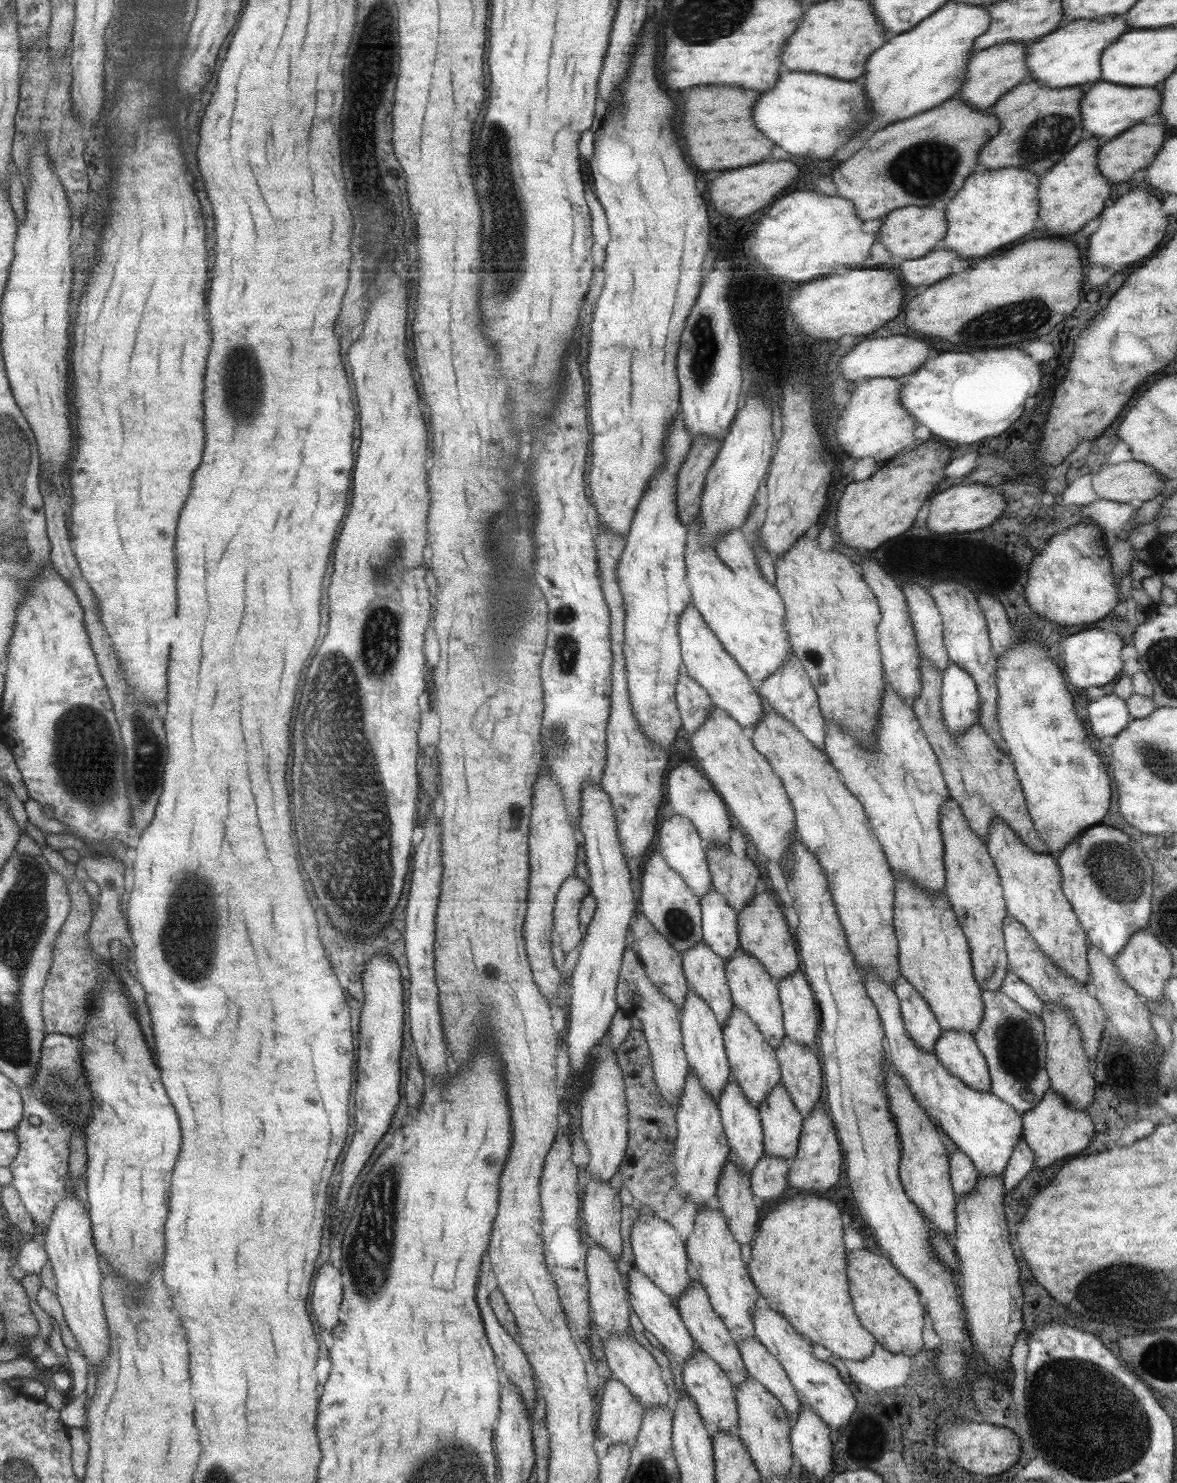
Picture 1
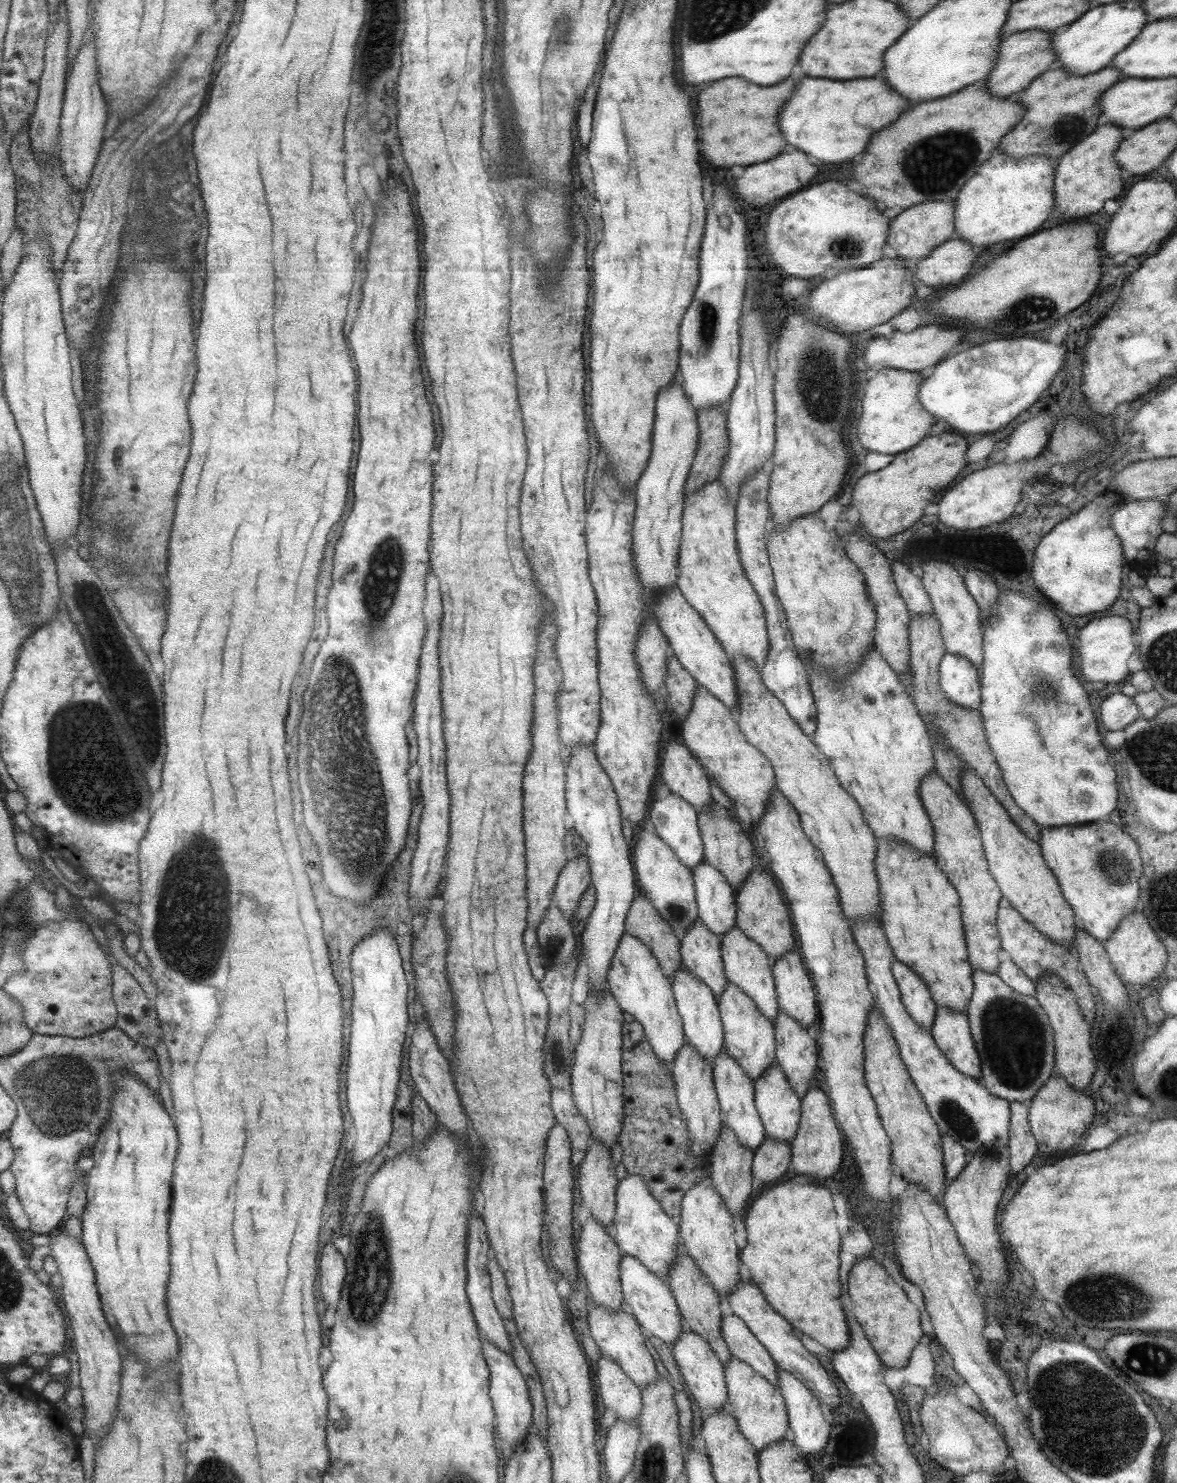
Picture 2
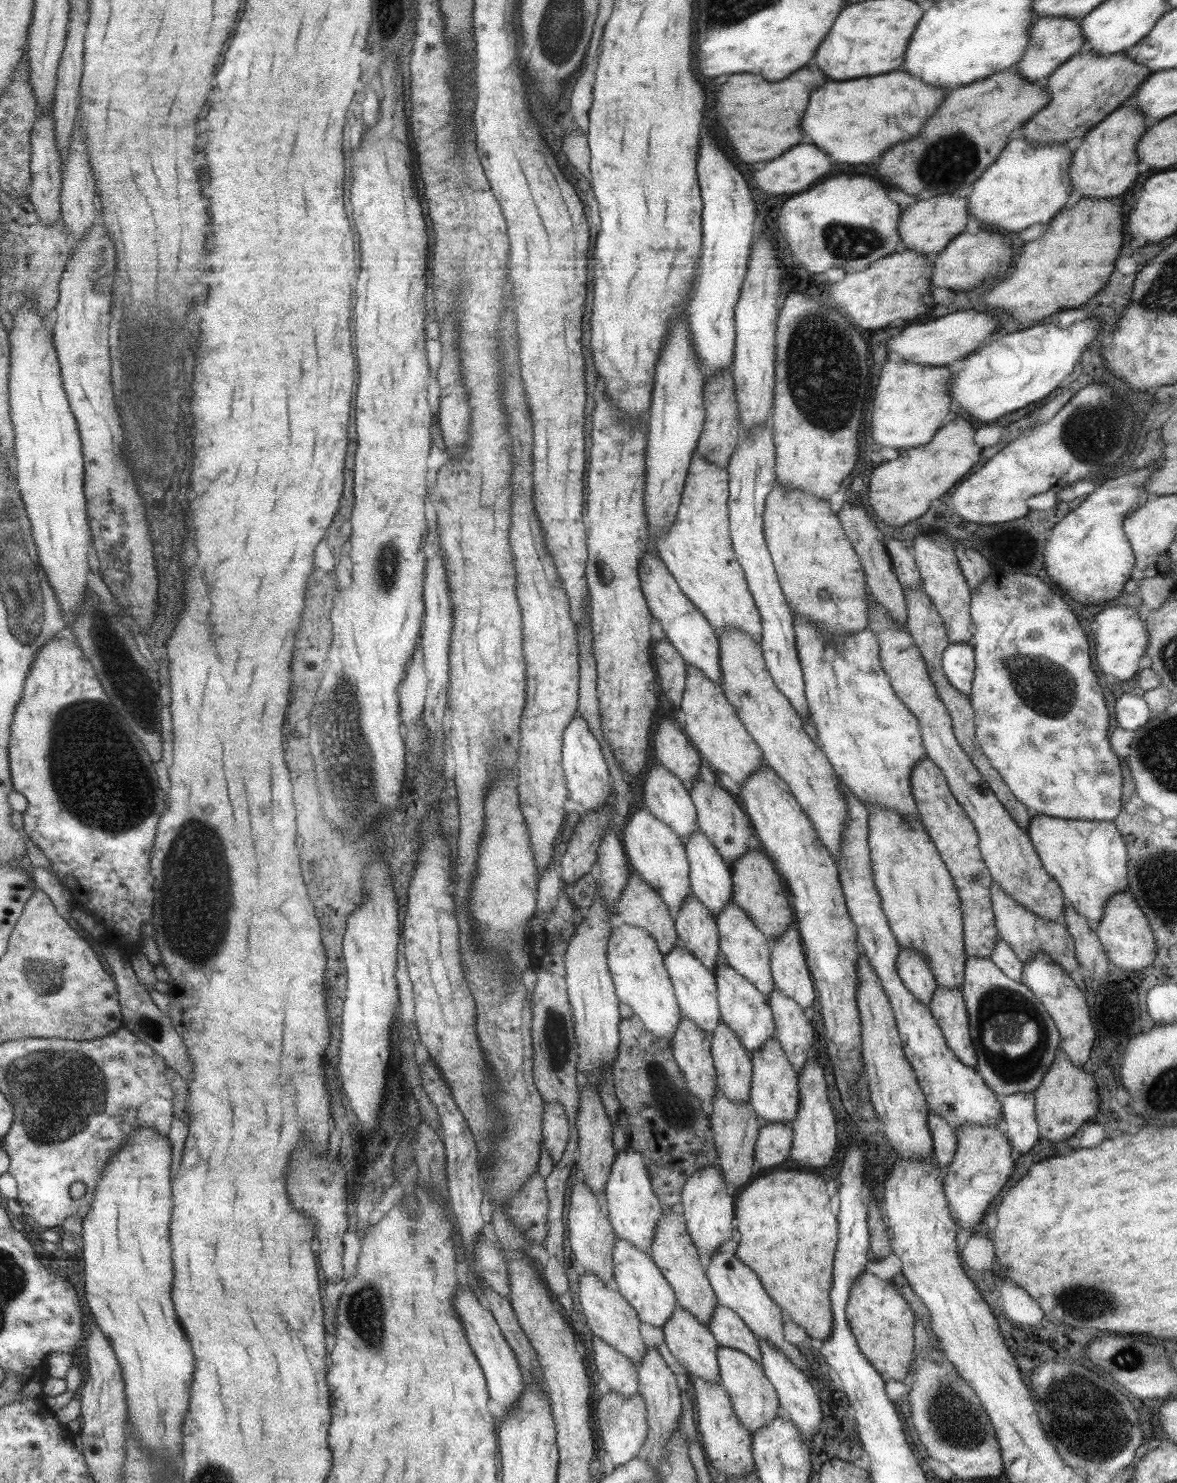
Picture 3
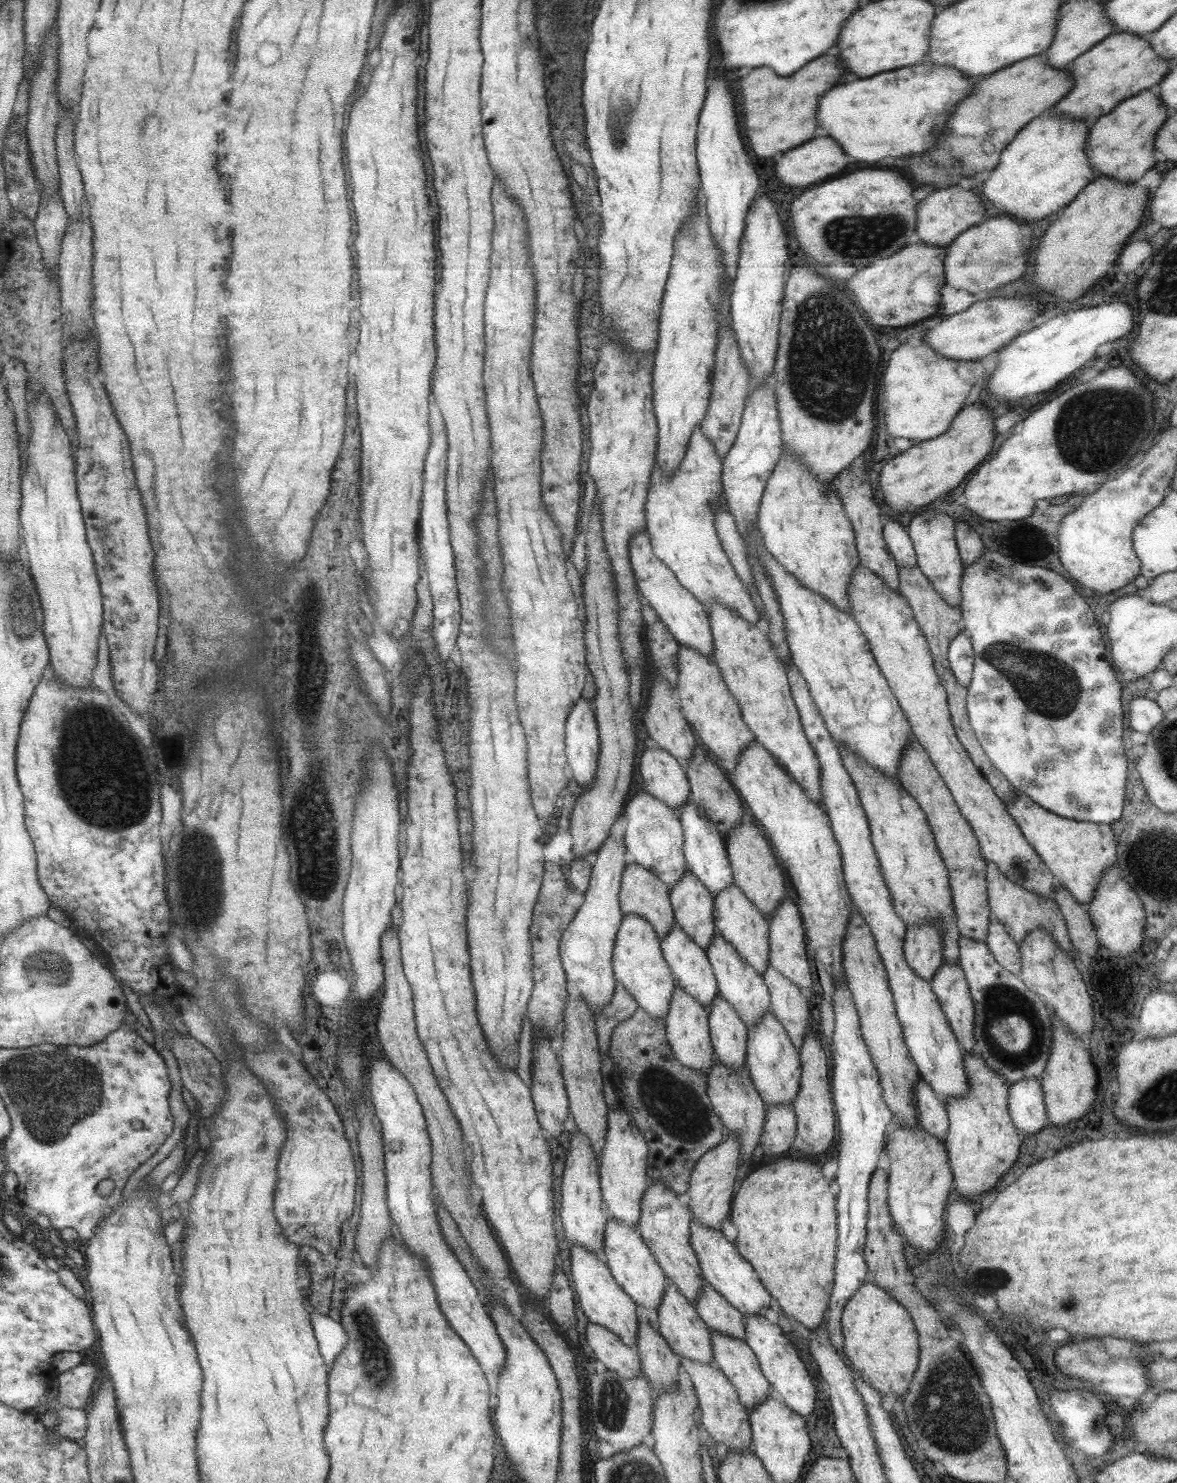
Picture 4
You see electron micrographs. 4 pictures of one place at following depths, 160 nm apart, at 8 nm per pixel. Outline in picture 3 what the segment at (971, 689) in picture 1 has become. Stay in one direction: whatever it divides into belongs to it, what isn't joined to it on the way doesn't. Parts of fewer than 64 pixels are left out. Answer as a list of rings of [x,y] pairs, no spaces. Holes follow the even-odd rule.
[[[949,643],[942,652],[942,669],[949,684],[961,694],[970,693],[974,675],[974,650],[969,643]]]

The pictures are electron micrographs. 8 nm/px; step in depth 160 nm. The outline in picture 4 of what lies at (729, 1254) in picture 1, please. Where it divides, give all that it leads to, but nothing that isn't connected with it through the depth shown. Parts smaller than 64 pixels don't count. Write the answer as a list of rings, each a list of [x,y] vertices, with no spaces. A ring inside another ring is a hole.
[[[728,1133],[725,1140],[717,1143],[716,1147],[705,1151],[697,1160],[690,1174],[688,1189],[688,1209],[693,1219],[700,1220],[705,1226],[719,1231],[721,1220],[725,1220],[730,1214],[733,1198],[733,1182],[737,1178],[740,1166],[740,1142],[735,1133]]]

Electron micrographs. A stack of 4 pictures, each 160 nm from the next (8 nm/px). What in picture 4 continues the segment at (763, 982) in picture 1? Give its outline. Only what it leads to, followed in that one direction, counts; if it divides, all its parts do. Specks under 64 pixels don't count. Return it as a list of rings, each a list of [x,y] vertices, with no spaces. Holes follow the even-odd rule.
[[[733,882],[712,897],[713,919],[716,932],[728,940],[739,956],[758,973],[768,967],[768,920]]]

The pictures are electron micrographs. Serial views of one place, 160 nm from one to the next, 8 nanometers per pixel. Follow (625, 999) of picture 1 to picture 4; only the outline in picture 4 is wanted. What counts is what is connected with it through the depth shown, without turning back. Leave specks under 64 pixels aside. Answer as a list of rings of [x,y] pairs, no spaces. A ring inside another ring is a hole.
[[[637,914],[623,916],[614,940],[612,969],[617,984],[623,985],[637,1001],[639,1008],[653,1018],[664,1018],[676,982],[663,958],[660,938],[651,924],[645,922],[641,916]]]

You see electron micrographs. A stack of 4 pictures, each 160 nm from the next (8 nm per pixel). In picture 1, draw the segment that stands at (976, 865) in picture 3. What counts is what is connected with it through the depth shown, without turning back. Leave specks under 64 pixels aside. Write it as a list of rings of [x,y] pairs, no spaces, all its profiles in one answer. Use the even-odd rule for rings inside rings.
[[[953,798],[945,800],[939,808],[938,827],[943,840],[943,862],[945,869],[944,892],[958,921],[966,941],[974,979],[981,990],[999,989],[1009,970],[1004,949],[1002,921],[1006,904],[1002,897],[1002,886],[985,840],[979,838],[968,825],[957,802]]]

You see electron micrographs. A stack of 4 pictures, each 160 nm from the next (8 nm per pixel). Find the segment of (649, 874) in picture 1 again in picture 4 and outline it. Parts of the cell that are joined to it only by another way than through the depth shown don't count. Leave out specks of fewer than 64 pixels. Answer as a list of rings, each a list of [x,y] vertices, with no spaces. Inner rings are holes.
[[[642,790],[627,800],[623,815],[627,818],[623,835],[625,852],[633,856],[635,864],[655,874],[669,890],[670,886],[687,871],[682,854],[683,831],[677,814],[671,812],[671,808],[667,804],[663,804],[661,800],[649,796]]]

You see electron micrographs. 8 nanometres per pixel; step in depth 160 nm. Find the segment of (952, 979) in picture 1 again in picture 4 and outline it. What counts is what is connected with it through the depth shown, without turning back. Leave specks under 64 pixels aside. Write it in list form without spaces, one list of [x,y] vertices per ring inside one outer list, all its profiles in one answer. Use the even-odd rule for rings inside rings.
[[[839,747],[838,751],[842,765],[849,773],[849,777],[857,790],[859,803],[861,803],[861,807],[867,818],[872,846],[880,864],[883,880],[891,893],[895,912],[901,917],[906,928],[913,926],[913,924],[921,924],[923,920],[927,920],[927,922],[941,920],[941,932],[944,936],[942,946],[943,960],[948,963],[959,963],[957,939],[960,933],[957,931],[957,927],[955,927],[955,918],[948,885],[948,872],[936,848],[936,842],[928,827],[925,814],[919,808],[917,802],[901,787],[898,780],[883,776],[881,771],[870,767],[868,762],[862,761],[859,756],[847,747]]]

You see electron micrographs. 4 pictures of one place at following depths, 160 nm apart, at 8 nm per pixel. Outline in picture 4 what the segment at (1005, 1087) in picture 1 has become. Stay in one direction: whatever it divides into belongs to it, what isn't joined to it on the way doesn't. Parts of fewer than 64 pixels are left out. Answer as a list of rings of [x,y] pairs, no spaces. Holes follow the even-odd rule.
[[[959,936],[957,944],[960,967],[963,969],[974,1004],[973,1036],[975,1046],[972,1050],[980,1054],[985,1064],[1003,1076],[1003,1080],[1009,1085],[1031,1077],[1039,1078],[1049,1056],[1049,1045],[1052,1037],[1050,1011],[1047,1006],[1040,996],[1037,996],[1024,985],[1021,979],[1013,976],[993,958],[985,942]]]

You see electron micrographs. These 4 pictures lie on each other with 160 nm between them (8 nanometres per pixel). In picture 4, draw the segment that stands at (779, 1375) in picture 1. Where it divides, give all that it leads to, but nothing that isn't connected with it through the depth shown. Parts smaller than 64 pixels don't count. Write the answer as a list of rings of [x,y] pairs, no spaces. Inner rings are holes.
[[[703,1284],[693,1305],[699,1318],[711,1331],[744,1340],[745,1317],[709,1284]]]

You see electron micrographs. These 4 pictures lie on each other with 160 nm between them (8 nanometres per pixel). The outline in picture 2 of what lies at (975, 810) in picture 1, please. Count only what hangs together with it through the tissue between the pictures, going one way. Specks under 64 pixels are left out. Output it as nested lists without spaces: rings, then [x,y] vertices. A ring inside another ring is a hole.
[[[933,613],[928,615],[910,615],[907,629],[910,652],[908,662],[912,670],[912,686],[907,689],[907,692],[913,699],[918,713],[926,724],[926,729],[932,742],[934,770],[939,773],[939,777],[945,784],[955,790],[955,794],[963,801],[961,783],[959,783],[960,770],[965,765],[969,765],[977,773],[983,784],[985,784],[985,788],[997,800],[997,803],[1001,804],[1002,808],[1005,808],[1006,814],[1021,829],[1021,832],[1024,832],[1029,840],[1038,843],[1040,826],[1013,803],[1003,783],[1003,777],[1001,777],[1001,771],[993,758],[993,753],[989,750],[989,745],[986,743],[980,712],[956,705],[941,690],[938,681],[938,664],[946,650],[942,643],[940,624],[936,616]]]

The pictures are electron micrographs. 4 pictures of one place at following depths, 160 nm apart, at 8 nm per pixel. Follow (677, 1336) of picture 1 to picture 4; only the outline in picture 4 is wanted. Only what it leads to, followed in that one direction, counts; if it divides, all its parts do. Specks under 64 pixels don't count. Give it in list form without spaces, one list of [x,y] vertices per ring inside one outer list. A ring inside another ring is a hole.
[[[610,1216],[605,1223],[602,1250],[603,1262],[609,1268],[612,1278],[617,1281],[617,1286],[636,1305],[656,1310],[668,1285],[667,1279],[643,1242],[639,1231]]]

